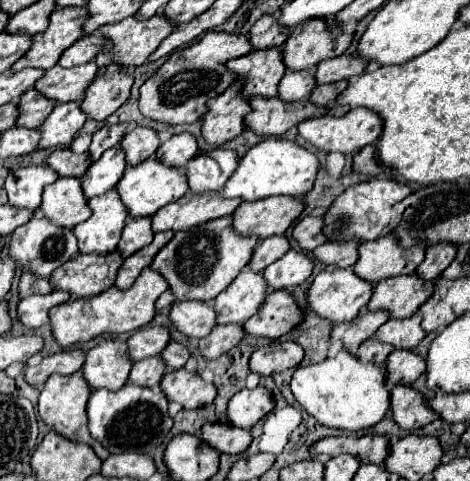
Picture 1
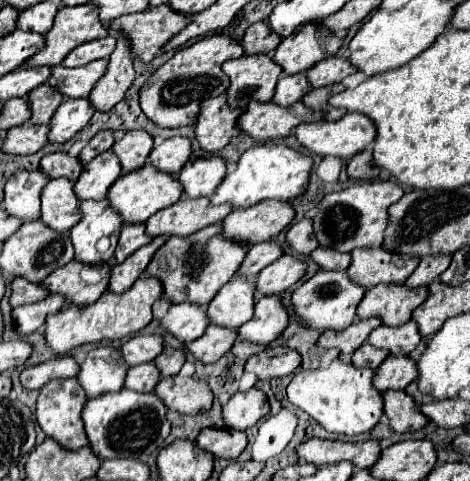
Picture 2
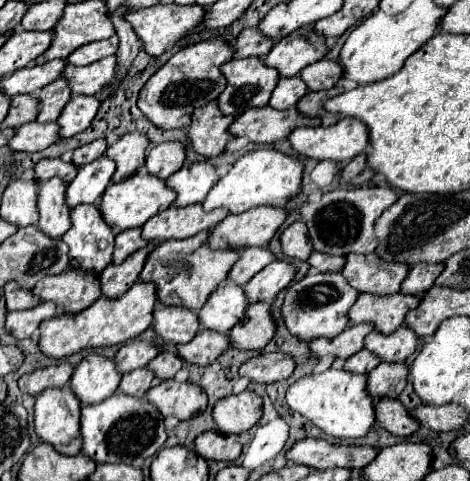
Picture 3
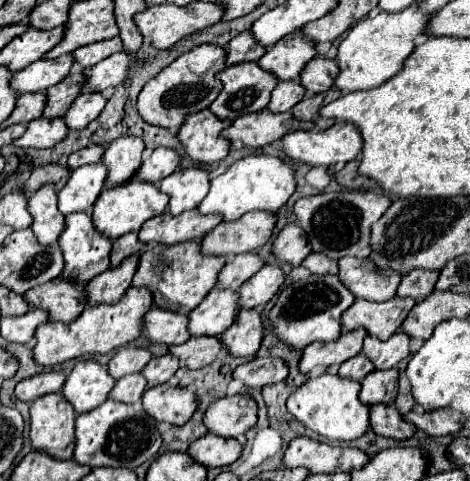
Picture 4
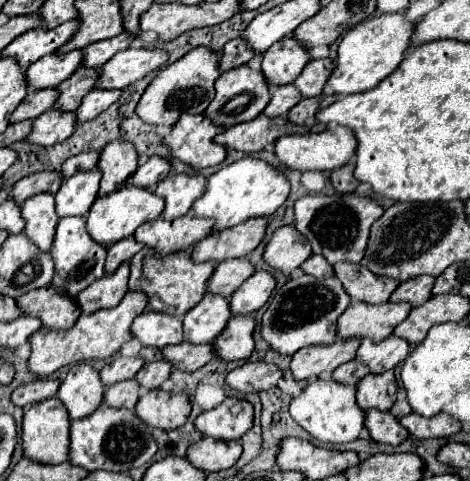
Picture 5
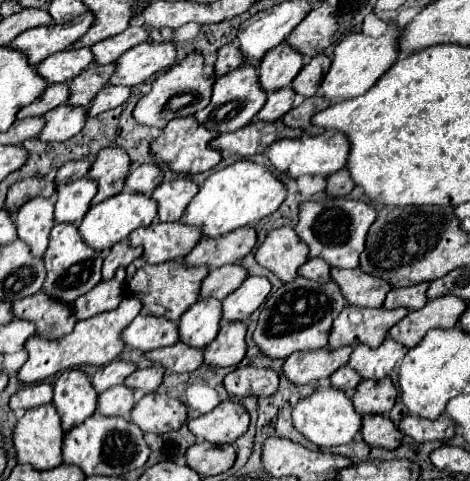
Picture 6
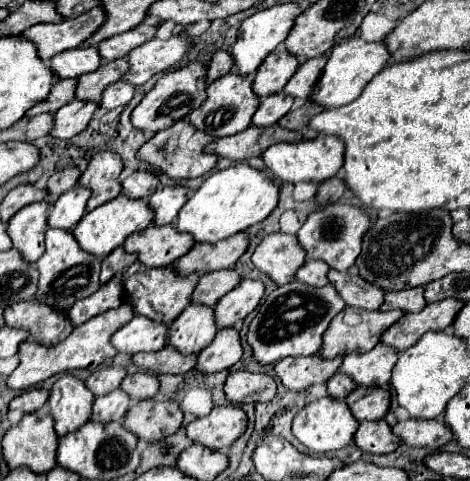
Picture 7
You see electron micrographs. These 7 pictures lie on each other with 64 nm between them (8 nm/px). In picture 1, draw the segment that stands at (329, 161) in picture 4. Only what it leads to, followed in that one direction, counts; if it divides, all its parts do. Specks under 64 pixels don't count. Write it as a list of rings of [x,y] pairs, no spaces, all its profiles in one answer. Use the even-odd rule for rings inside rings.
[[[366,108],[350,110],[348,114],[344,114],[340,118],[334,118],[334,116],[326,114],[326,116],[320,116],[320,118],[304,120],[298,126],[298,134],[306,142],[310,142],[314,148],[324,150],[324,152],[340,152],[340,154],[346,154],[346,156],[352,156],[358,150],[362,150],[364,146],[372,144],[380,136],[380,130],[382,130],[382,120],[378,118],[378,114],[374,114]]]

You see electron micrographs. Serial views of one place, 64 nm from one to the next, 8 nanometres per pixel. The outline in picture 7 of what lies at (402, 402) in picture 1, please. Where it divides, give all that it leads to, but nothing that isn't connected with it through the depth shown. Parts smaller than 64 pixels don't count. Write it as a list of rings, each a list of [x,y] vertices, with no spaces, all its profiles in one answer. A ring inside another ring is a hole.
[[[376,420],[376,422],[360,422],[358,424],[354,444],[362,452],[390,454],[398,448],[400,440],[392,434],[390,426],[384,420]]]

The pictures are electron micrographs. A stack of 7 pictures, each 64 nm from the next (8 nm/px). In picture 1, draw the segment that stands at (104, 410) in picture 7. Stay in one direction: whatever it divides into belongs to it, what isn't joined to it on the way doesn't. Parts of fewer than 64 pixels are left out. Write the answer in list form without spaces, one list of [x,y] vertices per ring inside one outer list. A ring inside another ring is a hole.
[[[152,356],[152,358],[132,364],[128,382],[136,384],[136,386],[144,386],[144,388],[156,388],[160,384],[164,372],[166,372],[166,366],[160,360],[160,356]]]

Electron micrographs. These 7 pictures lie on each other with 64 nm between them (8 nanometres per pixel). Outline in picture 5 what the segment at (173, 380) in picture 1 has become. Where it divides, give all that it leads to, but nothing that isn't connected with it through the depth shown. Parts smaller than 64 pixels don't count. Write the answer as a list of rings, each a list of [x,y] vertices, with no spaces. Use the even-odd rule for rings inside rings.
[[[150,390],[136,404],[136,416],[140,416],[144,424],[160,430],[182,426],[190,410],[192,406],[186,394],[166,394],[164,390]]]

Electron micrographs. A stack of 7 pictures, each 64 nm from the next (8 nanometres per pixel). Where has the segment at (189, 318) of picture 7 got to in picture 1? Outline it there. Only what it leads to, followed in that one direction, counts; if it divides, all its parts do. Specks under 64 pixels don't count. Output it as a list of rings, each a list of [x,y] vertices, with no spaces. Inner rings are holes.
[[[244,268],[232,284],[214,298],[216,322],[218,324],[244,324],[260,308],[266,282],[262,274]]]

